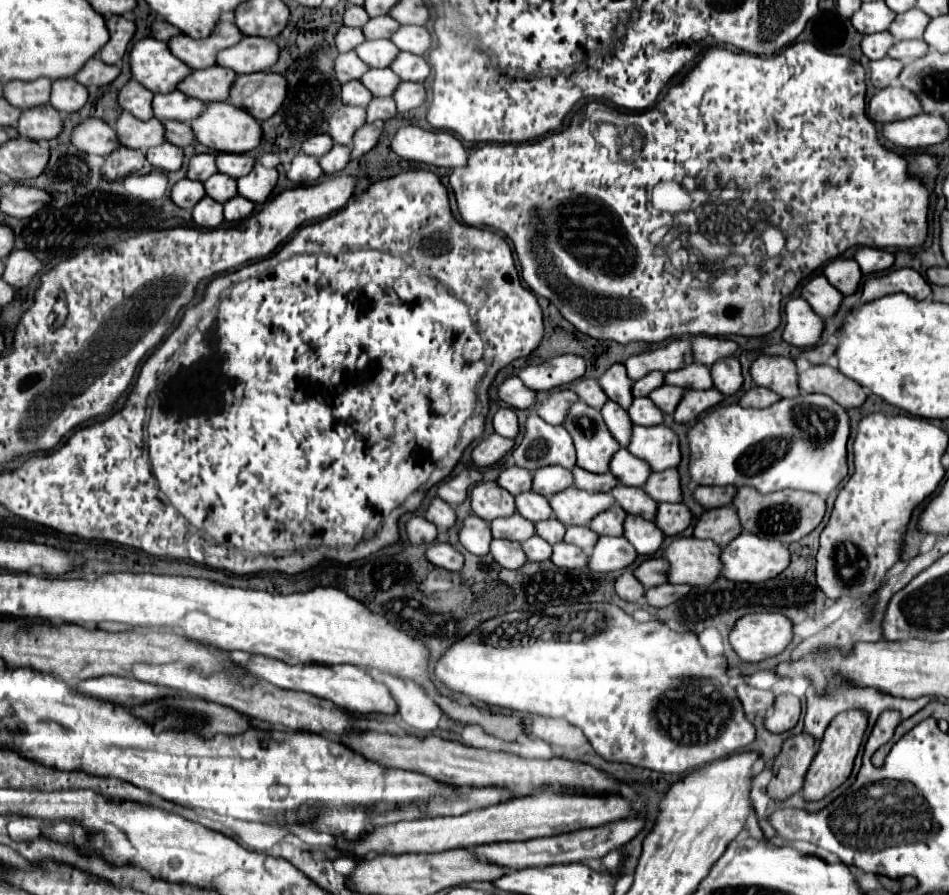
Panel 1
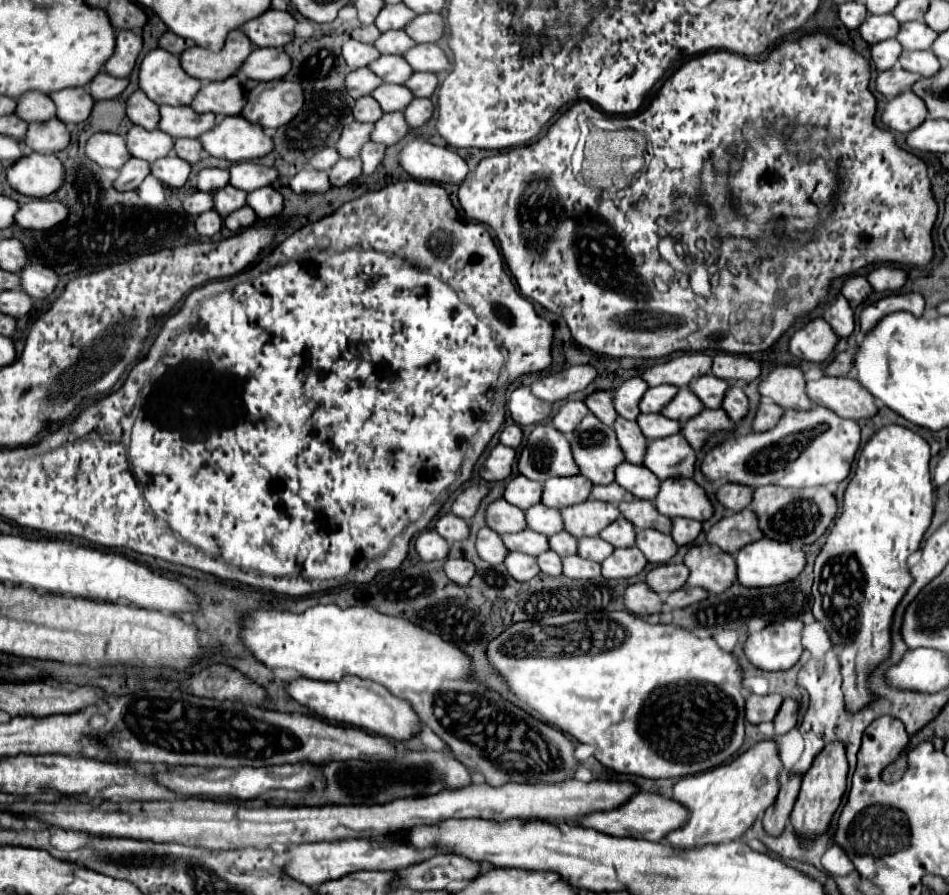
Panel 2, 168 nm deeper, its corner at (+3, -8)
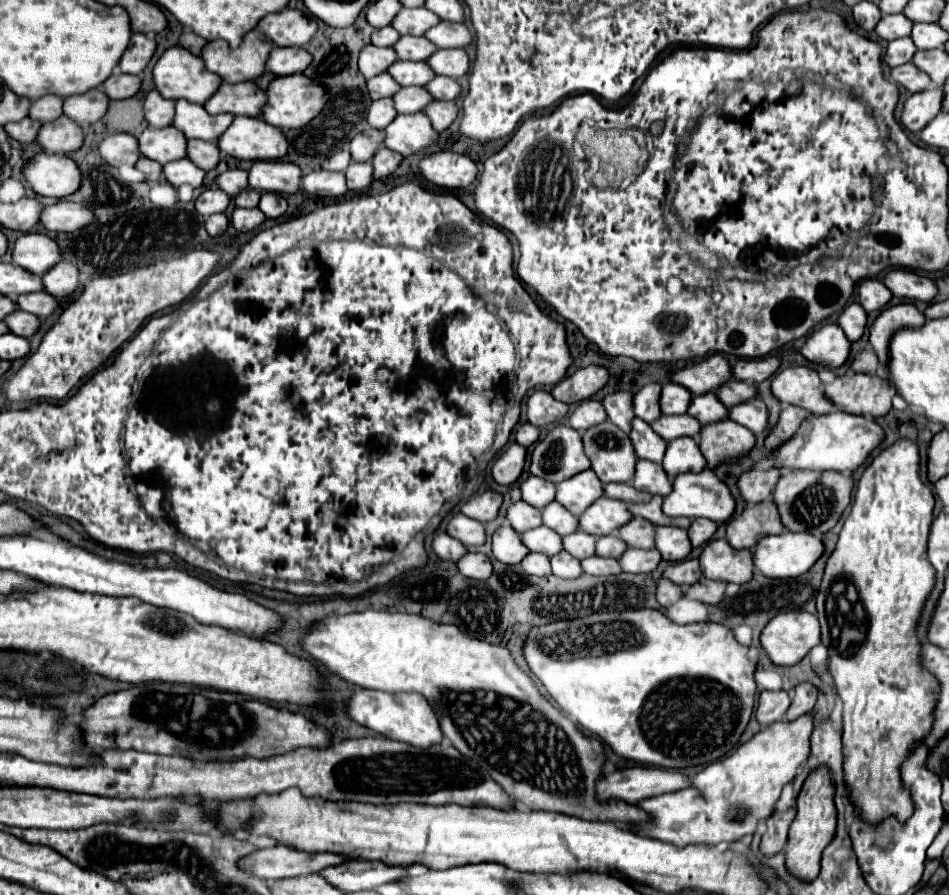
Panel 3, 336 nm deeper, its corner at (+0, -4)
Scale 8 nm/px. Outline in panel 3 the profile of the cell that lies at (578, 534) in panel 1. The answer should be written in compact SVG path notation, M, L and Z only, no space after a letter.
M607 534L607 536L597 538L595 548L597 548L597 554L599 554L599 556L605 556L605 558L619 558L619 556L625 552L627 544L625 544L623 540L619 540L619 536Z

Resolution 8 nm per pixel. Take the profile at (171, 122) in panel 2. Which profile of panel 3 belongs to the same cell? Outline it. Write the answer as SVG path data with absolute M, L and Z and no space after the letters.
M177 100L175 104L173 126L179 128L185 134L185 138L215 142L229 128L231 122L233 122L231 114L211 116L205 112L203 106L187 102L187 100Z

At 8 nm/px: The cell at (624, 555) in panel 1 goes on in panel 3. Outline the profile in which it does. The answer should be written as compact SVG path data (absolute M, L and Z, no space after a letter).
M627 548L627 550L623 552L623 556L619 558L621 570L623 570L623 572L633 572L633 574L653 572L659 562L661 562L661 554L659 554L655 548L651 548L651 550Z

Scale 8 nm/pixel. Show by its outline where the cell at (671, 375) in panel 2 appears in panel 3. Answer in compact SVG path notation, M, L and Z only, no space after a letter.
M711 354L691 366L683 366L671 372L671 382L685 386L691 394L703 394L715 390L731 378L729 360L721 354Z

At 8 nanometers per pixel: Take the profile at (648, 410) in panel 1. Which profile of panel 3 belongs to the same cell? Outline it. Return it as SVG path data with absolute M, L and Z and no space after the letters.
M659 416L655 422L651 422L651 428L663 438L663 440L673 440L677 436L697 436L701 430L701 424L687 416Z

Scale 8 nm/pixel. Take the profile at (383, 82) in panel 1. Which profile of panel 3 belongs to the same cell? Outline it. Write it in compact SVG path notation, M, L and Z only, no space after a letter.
M411 86L411 88L399 88L399 92L395 92L393 104L399 114L413 114L413 112L421 112L431 100L433 96L427 94L425 88Z

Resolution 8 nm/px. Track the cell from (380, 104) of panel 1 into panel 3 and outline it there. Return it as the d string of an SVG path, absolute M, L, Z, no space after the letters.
M423 112L417 114L399 114L387 128L383 144L401 156L409 156L431 142L437 140L437 132L431 126L431 120Z

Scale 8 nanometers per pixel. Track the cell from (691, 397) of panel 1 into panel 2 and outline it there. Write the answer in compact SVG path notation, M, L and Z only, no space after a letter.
M718 408L718 410L704 410L696 418L688 420L686 426L682 428L682 434L688 440L688 444L692 444L694 450L700 450L712 434L722 430L732 432L734 422L728 418L728 414L722 408Z

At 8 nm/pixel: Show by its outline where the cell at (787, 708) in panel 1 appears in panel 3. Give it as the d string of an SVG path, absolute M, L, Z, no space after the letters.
M803 682L795 688L795 696L791 700L791 706L785 714L785 720L791 722L791 720L797 720L799 716L811 712L811 708L815 706L815 700L817 700L817 688L809 682Z

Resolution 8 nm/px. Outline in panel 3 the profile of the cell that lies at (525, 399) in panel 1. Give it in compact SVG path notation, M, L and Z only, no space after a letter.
M535 390L527 400L525 400L525 406L527 406L527 420L533 424L533 426L549 426L549 424L557 424L561 422L567 412L569 412L569 406L555 400L549 392L545 390Z

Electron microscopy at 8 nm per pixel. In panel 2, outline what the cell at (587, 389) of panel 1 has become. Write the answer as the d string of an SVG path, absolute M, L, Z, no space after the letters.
M594 392L586 398L586 406L594 416L598 416L606 426L612 426L618 418L618 412L614 408L612 392Z

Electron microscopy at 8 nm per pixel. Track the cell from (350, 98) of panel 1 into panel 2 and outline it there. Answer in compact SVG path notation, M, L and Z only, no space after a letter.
M364 96L364 98L356 100L356 106L354 106L352 114L358 122L372 122L374 124L376 120L380 120L380 116L384 112L382 112L380 104L376 104L376 100L372 100L372 96Z

